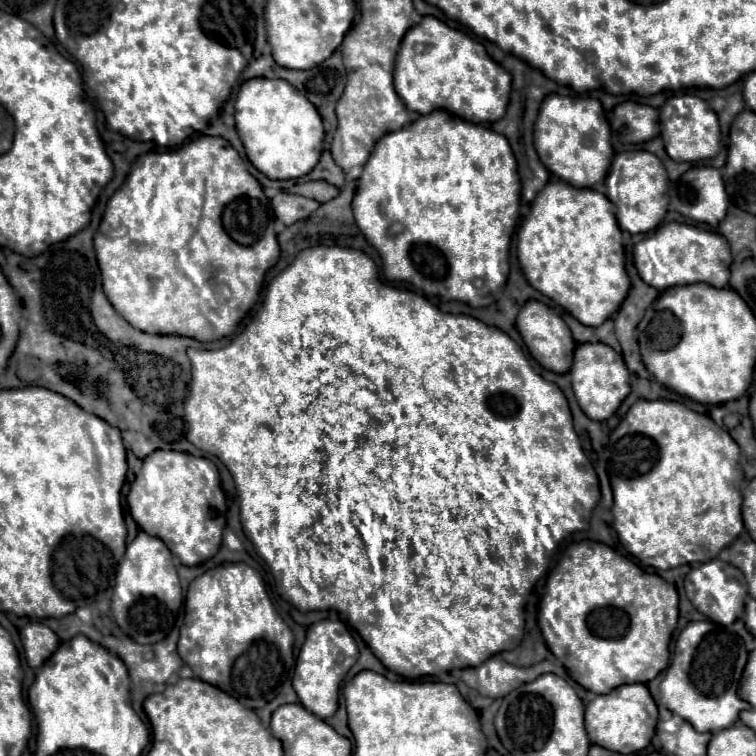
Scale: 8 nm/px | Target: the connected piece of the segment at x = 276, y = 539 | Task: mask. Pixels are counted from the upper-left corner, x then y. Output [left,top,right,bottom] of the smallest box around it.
[185,245,599,679]

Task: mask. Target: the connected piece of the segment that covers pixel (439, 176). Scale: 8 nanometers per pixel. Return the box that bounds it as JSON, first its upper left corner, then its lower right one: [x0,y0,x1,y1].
[351,109,521,307]

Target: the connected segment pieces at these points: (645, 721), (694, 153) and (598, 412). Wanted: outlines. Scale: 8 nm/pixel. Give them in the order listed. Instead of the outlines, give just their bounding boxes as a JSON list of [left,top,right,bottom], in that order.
[[585,683,657,755],[661,95,719,161],[569,343,631,421]]

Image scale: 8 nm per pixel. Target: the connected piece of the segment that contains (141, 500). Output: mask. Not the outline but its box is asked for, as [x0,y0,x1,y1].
[127,451,227,565]

